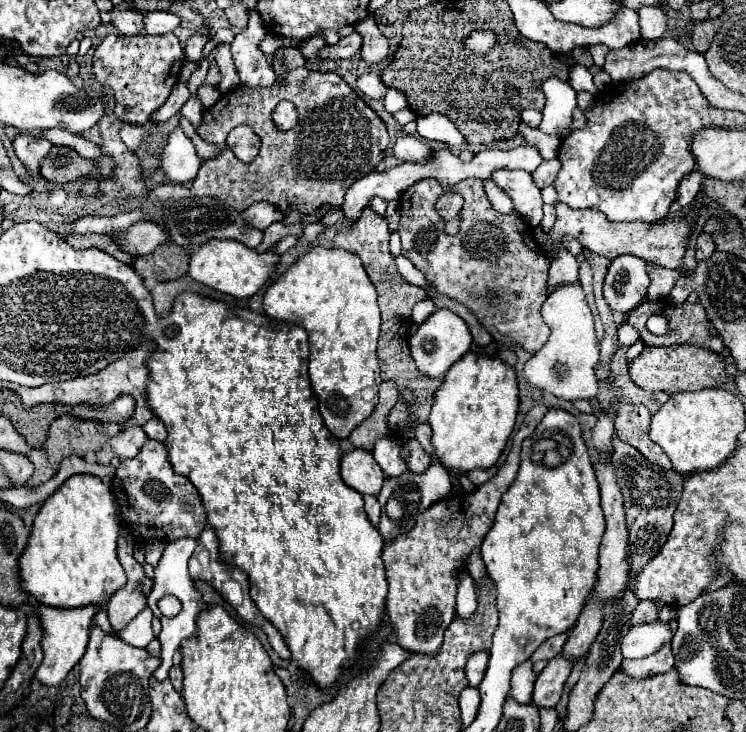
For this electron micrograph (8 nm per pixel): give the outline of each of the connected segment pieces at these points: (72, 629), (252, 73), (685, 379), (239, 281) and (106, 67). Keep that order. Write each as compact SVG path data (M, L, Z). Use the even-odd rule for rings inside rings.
M42 606L42 624L44 624L44 638L42 638L42 648L44 648L44 660L38 668L38 680L42 684L62 684L68 672L82 660L88 644L88 634L90 626L98 626L104 632L114 632L110 626L108 614L104 608L88 606L88 608L74 608L74 610L58 610L52 606Z
M256 10L250 12L248 26L236 34L232 42L232 60L236 64L240 82L248 88L270 88L276 80L272 64L258 50L260 40L264 38L264 26L260 14Z
M646 346L638 358L628 364L630 378L636 386L648 392L686 392L700 390L708 386L722 386L730 382L730 374L726 372L726 360L712 350L704 350L698 346Z
M208 240L204 246L200 246L192 256L190 256L190 268L188 274L192 280L230 294L238 300L248 298L258 292L258 288L270 278L274 264L278 262L278 256L272 252L256 252L236 240Z
M108 34L94 52L92 74L110 90L114 98L114 116L120 122L144 126L150 124L152 112L156 112L170 96L174 84L178 82L180 68L186 56L180 40L174 34L164 36L116 36Z

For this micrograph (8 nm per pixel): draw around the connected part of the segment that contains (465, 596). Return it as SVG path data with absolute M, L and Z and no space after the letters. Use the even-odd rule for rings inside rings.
M468 572L462 574L462 578L458 578L458 596L456 596L456 618L464 620L476 612L478 608L478 596L476 596L476 588L474 588L474 580L470 578Z

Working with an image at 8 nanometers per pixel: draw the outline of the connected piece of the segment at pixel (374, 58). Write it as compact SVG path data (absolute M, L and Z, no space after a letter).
M372 16L360 20L354 28L356 28L356 32L360 32L362 38L364 38L360 56L362 56L362 60L364 60L366 64L378 64L378 62L382 62L384 58L388 58L388 46L390 46L390 44L388 44L388 38L382 36L382 32L378 30L376 22L372 20Z

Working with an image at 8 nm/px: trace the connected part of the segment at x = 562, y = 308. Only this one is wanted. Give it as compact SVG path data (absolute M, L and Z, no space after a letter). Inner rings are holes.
M564 284L560 288L554 288L548 294L548 298L544 300L540 314L550 328L550 338L548 338L548 344L526 362L526 366L524 366L526 382L536 390L554 394L554 396L558 396L562 400L570 400L570 402L594 398L598 394L596 364L600 358L600 342L596 340L594 318L584 300L582 288L578 284L574 284L574 286ZM556 364L566 366L564 376L560 376L556 372Z

